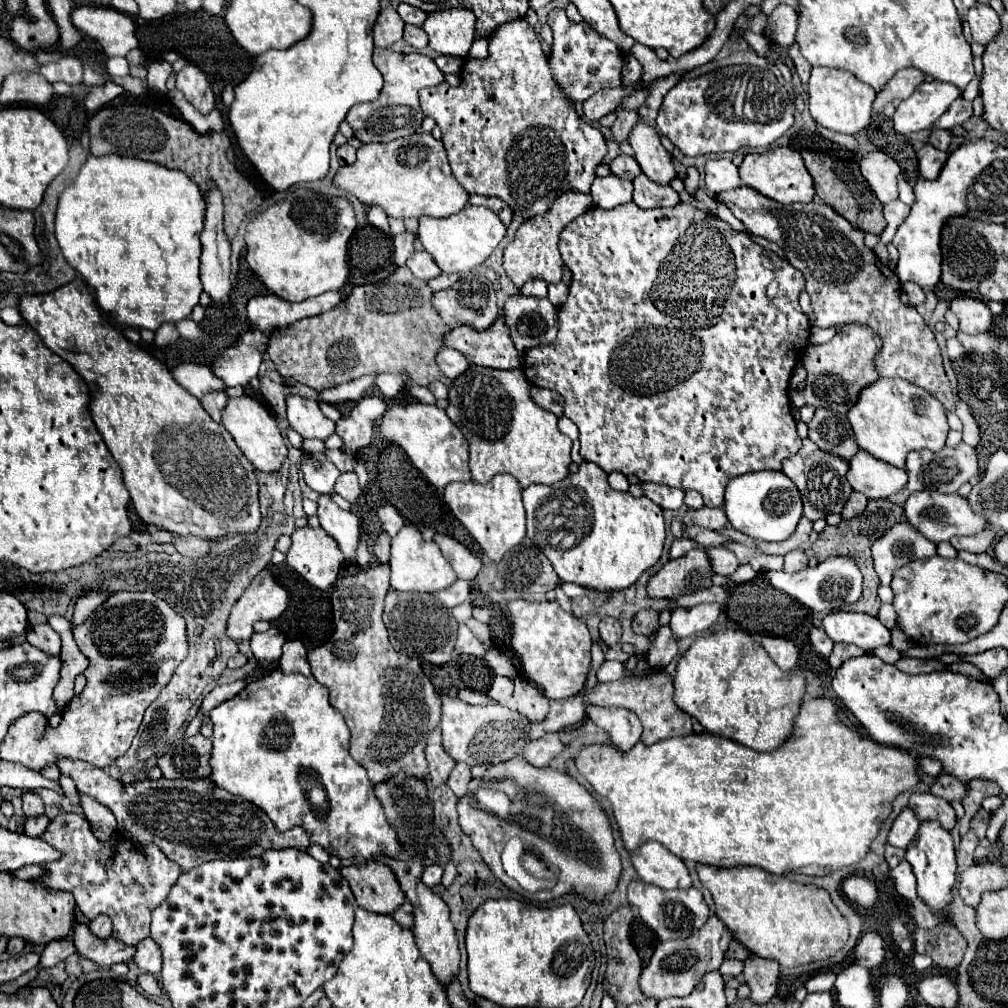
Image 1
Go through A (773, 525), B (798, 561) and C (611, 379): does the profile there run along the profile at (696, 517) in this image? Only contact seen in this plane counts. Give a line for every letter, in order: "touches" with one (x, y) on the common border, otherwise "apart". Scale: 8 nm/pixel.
A: touches (726, 516)
B: apart
C: touches (713, 507)

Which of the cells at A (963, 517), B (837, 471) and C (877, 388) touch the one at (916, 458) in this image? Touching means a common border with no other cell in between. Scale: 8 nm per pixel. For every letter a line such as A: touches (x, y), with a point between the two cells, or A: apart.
A: touches (929, 489)
B: apart
C: touches (922, 449)

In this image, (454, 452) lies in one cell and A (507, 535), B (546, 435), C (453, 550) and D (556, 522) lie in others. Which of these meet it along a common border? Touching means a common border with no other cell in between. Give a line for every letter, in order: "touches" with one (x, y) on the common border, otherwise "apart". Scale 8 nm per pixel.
A: touches (456, 481)
B: touches (465, 439)
C: apart
D: apart

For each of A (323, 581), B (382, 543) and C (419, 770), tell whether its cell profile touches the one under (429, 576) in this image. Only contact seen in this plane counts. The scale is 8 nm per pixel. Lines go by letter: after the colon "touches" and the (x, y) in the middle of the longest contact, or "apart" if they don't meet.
A: apart
B: touches (390, 549)
C: touches (389, 575)

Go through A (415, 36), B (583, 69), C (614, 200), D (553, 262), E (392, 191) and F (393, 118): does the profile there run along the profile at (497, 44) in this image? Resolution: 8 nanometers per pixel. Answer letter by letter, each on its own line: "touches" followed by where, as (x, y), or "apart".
A: apart
B: touches (557, 82)
C: touches (591, 183)
D: touches (555, 200)
E: touches (452, 169)
F: touches (432, 86)

